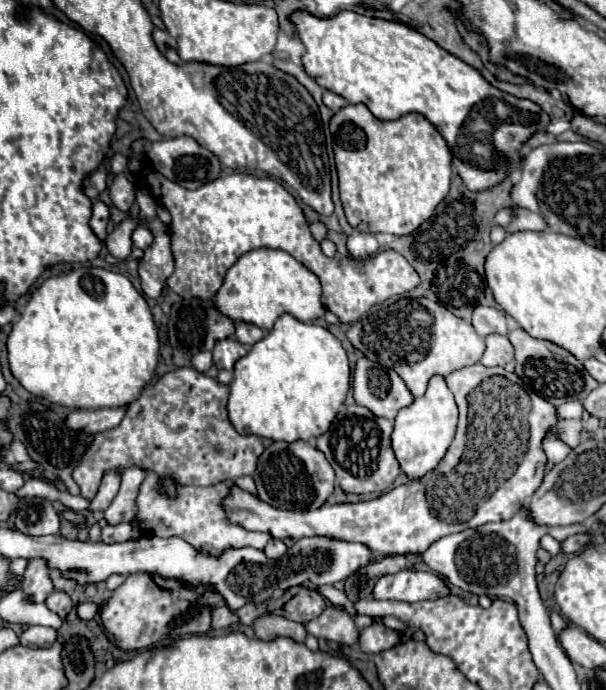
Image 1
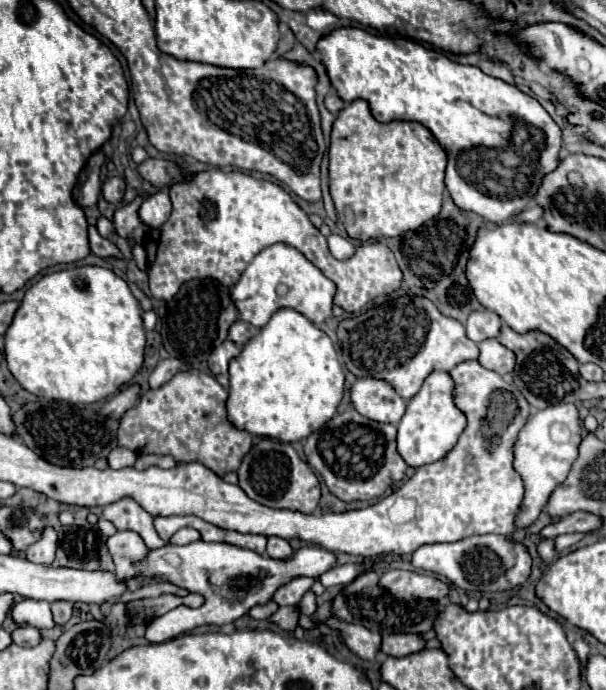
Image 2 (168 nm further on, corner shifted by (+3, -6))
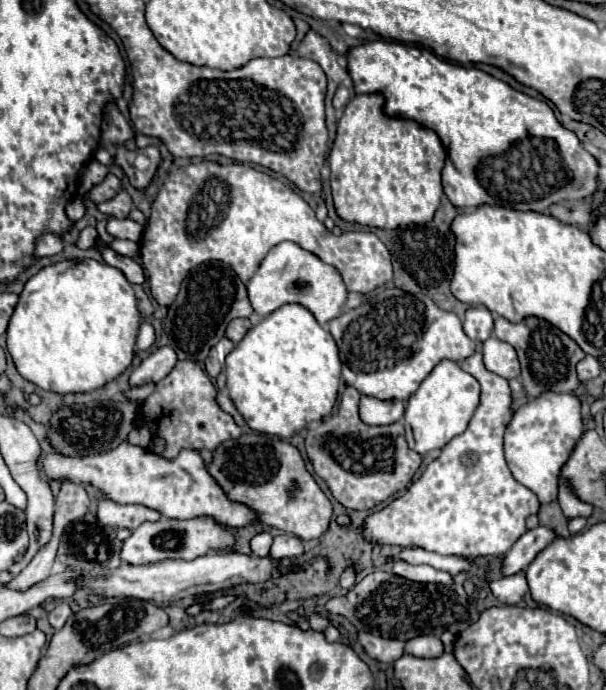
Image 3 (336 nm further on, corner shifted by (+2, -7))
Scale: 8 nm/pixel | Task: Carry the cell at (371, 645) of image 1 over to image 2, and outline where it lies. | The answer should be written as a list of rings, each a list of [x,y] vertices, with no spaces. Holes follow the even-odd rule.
[[[388,634],[380,644],[380,652],[386,656],[408,656],[412,652],[420,652],[422,648],[424,640],[418,634]]]

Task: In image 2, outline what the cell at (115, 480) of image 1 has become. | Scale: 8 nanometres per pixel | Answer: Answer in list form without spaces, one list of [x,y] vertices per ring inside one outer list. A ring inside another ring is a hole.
[[[114,448],[114,450],[108,454],[108,464],[110,464],[112,470],[130,468],[130,466],[134,466],[134,462],[136,462],[136,454],[132,454],[132,450]]]

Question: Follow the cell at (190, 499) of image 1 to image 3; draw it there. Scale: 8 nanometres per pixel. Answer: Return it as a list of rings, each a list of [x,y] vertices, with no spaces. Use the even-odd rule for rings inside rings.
[[[259,533],[251,539],[251,549],[253,549],[253,555],[269,555],[269,547],[271,547],[271,541],[273,537],[269,533]]]

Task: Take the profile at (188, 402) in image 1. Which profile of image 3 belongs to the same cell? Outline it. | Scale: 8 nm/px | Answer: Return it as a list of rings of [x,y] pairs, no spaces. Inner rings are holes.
[[[193,361],[177,363],[165,379],[155,383],[155,391],[147,397],[147,401],[141,403],[139,409],[143,413],[143,423],[153,431],[153,435],[159,435],[167,441],[167,449],[163,453],[165,457],[173,457],[181,449],[205,447],[213,451],[221,441],[237,439],[243,433],[241,427],[235,425],[233,417],[219,409],[215,395],[217,395],[215,385],[205,375],[205,371]]]

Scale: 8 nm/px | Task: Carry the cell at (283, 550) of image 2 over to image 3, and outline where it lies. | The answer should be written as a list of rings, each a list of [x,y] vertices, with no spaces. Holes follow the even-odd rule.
[[[277,535],[273,545],[271,545],[271,553],[275,559],[291,559],[291,557],[299,557],[303,555],[303,541],[295,535]]]

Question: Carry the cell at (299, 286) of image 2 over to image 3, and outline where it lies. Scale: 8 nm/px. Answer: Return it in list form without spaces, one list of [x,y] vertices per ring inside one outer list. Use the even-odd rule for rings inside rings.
[[[283,241],[267,253],[257,273],[249,281],[247,291],[249,291],[249,301],[257,315],[269,315],[281,305],[299,303],[307,307],[321,325],[341,315],[347,301],[347,287],[343,283],[341,273],[335,267],[323,263],[311,251],[301,249],[293,241]]]

